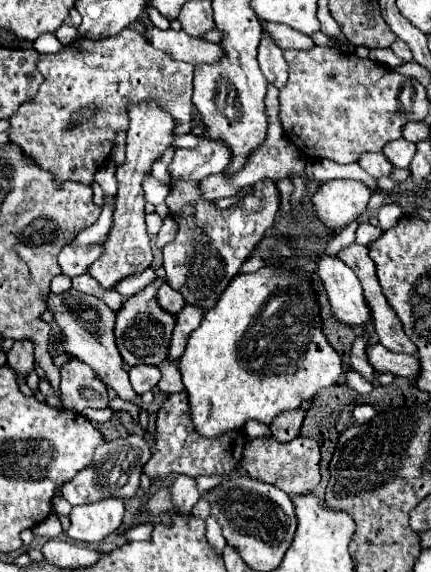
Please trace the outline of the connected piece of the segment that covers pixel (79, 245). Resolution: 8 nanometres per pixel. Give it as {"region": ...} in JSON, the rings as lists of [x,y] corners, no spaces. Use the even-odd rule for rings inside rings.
{"region":[[[114,204],[104,206],[100,218],[98,218],[90,228],[84,228],[82,232],[78,232],[76,238],[74,238],[70,244],[64,246],[64,250],[58,254],[58,264],[62,266],[62,274],[66,274],[66,276],[70,276],[70,278],[80,276],[80,274],[84,274],[86,268],[100,256],[100,252],[102,252],[102,242],[106,240],[108,228],[110,228],[110,224],[112,224],[112,208],[114,208]]]}

